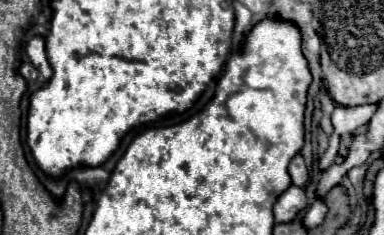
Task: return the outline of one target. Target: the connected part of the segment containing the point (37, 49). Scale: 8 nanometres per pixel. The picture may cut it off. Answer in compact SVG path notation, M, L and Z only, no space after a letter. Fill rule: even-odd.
M31 36L29 42L27 42L27 48L25 48L29 60L33 62L33 66L41 72L41 76L45 80L51 78L51 66L49 66L49 60L45 56L45 38L43 36Z

